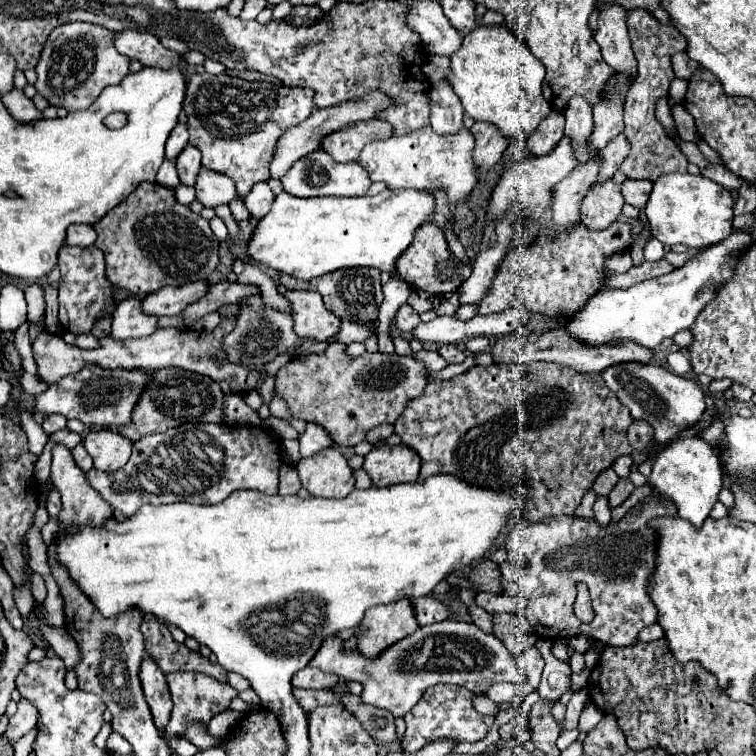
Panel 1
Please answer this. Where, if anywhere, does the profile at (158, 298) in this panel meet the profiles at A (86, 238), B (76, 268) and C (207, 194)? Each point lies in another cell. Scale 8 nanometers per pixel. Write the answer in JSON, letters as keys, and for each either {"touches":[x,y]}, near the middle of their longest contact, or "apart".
{"A":"apart","B":"apart","C":"apart"}

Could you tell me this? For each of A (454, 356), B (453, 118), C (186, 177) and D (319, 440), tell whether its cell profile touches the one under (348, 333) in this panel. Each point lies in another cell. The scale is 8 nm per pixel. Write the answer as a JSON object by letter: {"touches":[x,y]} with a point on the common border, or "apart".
{"A":"apart","B":"apart","C":"apart","D":"apart"}

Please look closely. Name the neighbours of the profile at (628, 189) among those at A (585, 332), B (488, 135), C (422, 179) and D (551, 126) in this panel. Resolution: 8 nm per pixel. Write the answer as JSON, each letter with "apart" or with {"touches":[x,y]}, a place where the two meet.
{"A":"apart","B":"apart","C":"apart","D":"apart"}

